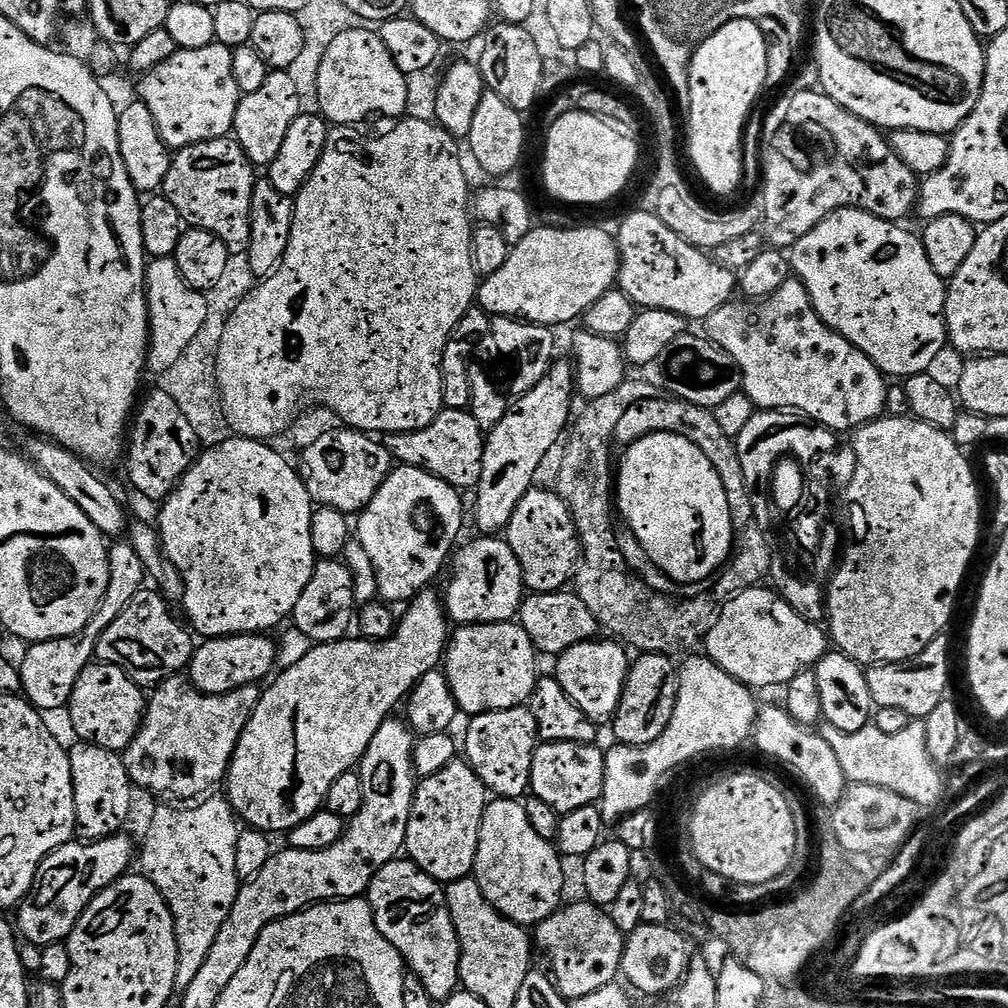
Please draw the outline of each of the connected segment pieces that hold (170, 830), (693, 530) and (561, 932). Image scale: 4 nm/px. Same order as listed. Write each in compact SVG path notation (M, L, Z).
M217 794L201 799L196 806L156 806L154 819L150 832L142 840L142 856L138 858L141 864L141 873L147 877L149 882L161 893L172 917L175 919L175 938L178 942L179 966L175 978L175 988L179 993L184 993L194 982L198 971L206 962L214 941L218 938L218 931L221 930L230 910L233 909L234 900L239 892L240 879L235 865L237 853L237 838L240 833L240 824L232 805L225 797Z
M671 430L643 436L627 445L623 452L624 457L621 460L619 457L614 472L614 508L619 519L628 523L625 524L627 531L634 534L654 566L662 569L677 585L696 584L707 576L715 577L734 552L730 505L718 470L694 442Z
M587 902L561 907L534 928L535 947L544 951L556 989L569 1002L606 987L621 975L625 939L603 907Z

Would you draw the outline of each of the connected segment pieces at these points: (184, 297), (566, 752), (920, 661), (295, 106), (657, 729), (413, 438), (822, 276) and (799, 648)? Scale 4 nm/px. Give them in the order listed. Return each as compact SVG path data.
M171 256L149 259L144 273L144 287L148 294L148 362L149 373L163 374L182 358L186 346L194 342L202 322L206 322L208 313L207 295L194 290L182 278L175 259Z
M540 742L533 754L531 795L561 814L596 804L602 794L605 749L578 742Z
M941 634L918 654L902 662L874 664L867 669L868 685L872 703L876 708L890 706L902 710L909 718L927 718L930 710L938 706L949 695L948 692L948 640Z
M288 70L269 71L266 82L262 82L259 90L254 90L254 94L241 95L240 105L234 114L232 132L253 165L267 166L274 162L274 157L286 138L286 130L290 130L294 118L302 115L300 88L292 75Z
M656 653L637 655L629 665L622 700L610 724L613 739L620 744L644 747L658 738L673 717L678 680L679 671L671 657Z
M450 408L442 410L430 426L413 432L393 432L385 435L382 442L397 465L426 470L457 490L472 490L482 478L485 439L485 429L478 426L471 411Z
M840 208L818 222L810 234L791 248L790 261L795 279L806 286L822 322L862 350L885 377L907 378L928 372L940 351L946 348L948 328L944 324L944 307L948 289L945 280L934 274L934 266L930 266L930 258L926 258L924 241L917 233L915 236L899 223L883 220L860 208Z
M768 586L747 588L727 601L728 605L719 609L712 628L706 637L706 655L719 668L726 670L736 680L741 680L753 690L772 688L775 684L786 686L794 674L811 669L830 651L830 636L819 623L812 623L800 617L779 593Z

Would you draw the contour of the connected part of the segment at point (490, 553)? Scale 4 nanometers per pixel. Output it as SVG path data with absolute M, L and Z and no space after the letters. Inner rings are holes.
M492 534L479 538L481 540L470 541L461 552L459 549L455 553L456 573L448 584L448 593L445 591L442 596L449 621L456 626L515 621L526 595L522 566L518 566L518 558L514 558L514 550L510 550L507 539Z

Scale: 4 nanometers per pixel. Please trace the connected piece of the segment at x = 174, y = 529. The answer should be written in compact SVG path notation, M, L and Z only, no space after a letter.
M229 438L221 444L211 445L207 450L201 451L196 461L188 467L188 473L180 479L175 490L168 495L167 500L159 505L160 547L168 561L181 572L182 582L184 583L182 589L184 612L188 615L189 620L187 620L187 623L197 633L200 631L201 637L268 634L273 631L271 628L277 627L276 629L279 629L284 624L282 623L283 620L287 621L291 617L294 606L298 606L298 598L302 598L302 590L306 590L306 582L310 582L312 577L312 569L315 568L318 559L310 538L314 501L312 495L308 493L308 487L304 485L304 480L301 478L299 471L293 465L291 468L271 448L272 446L271 443L262 440L246 440L243 438Z

